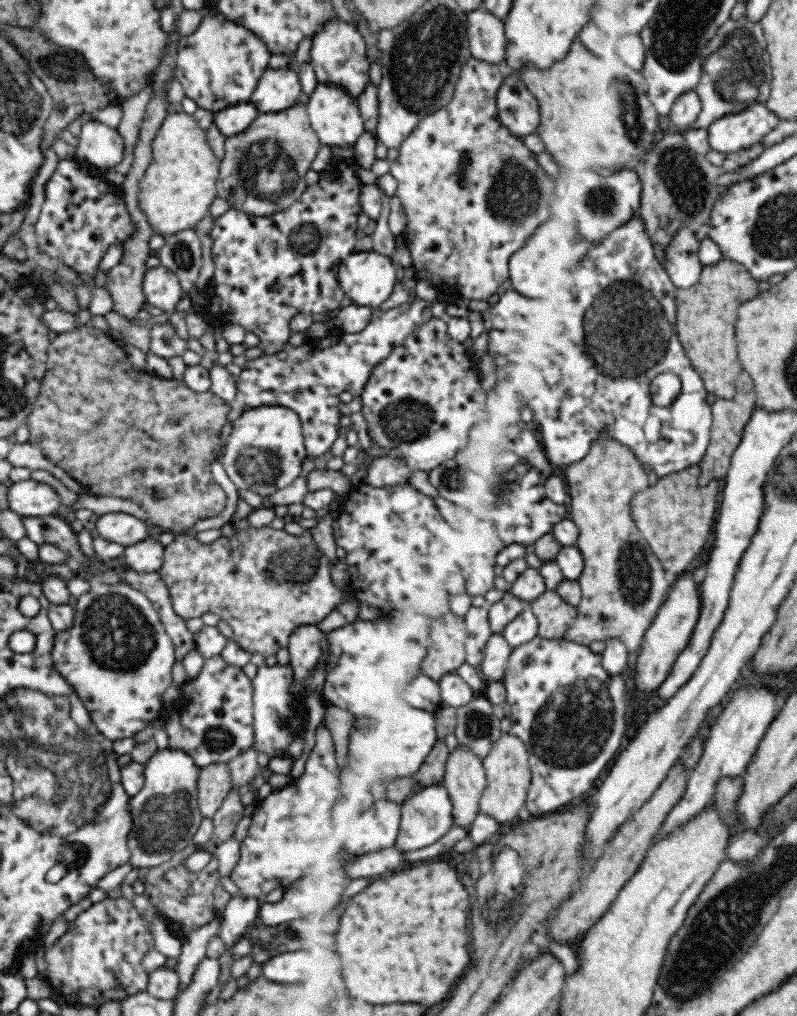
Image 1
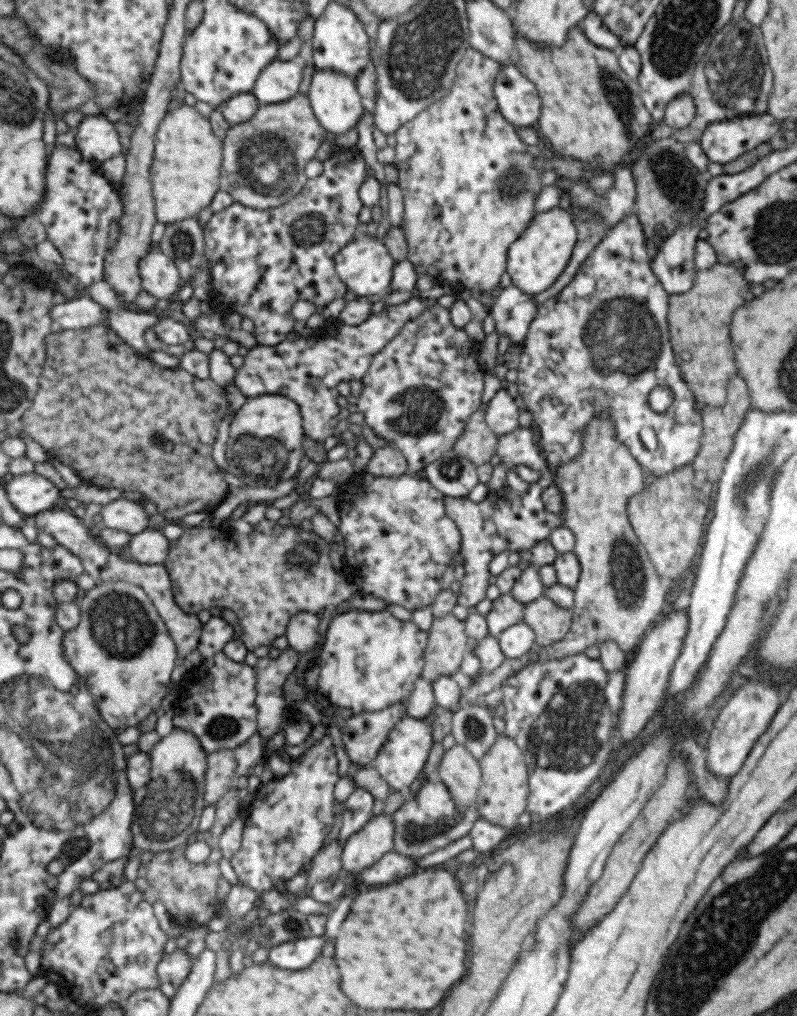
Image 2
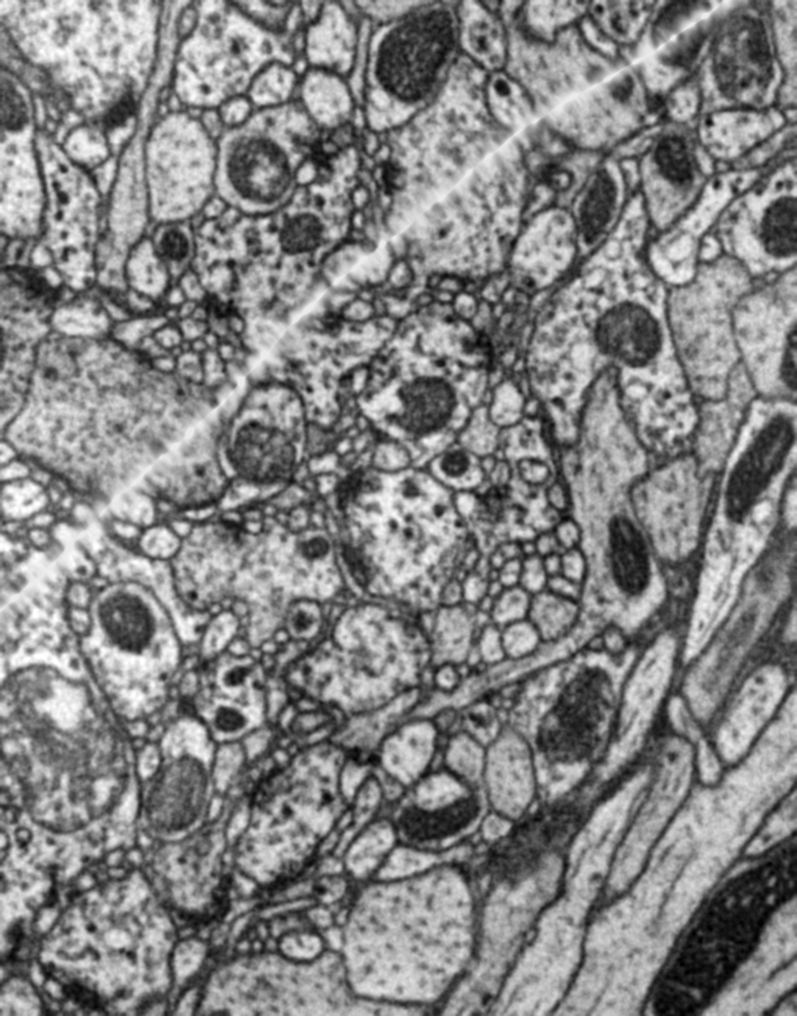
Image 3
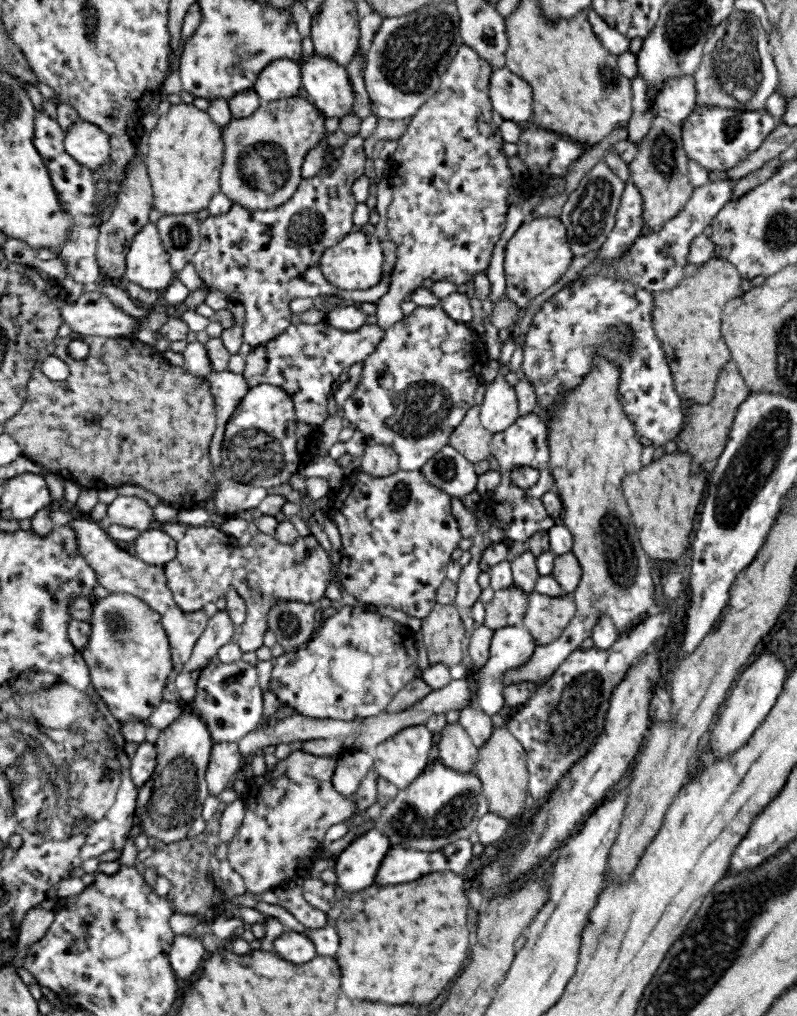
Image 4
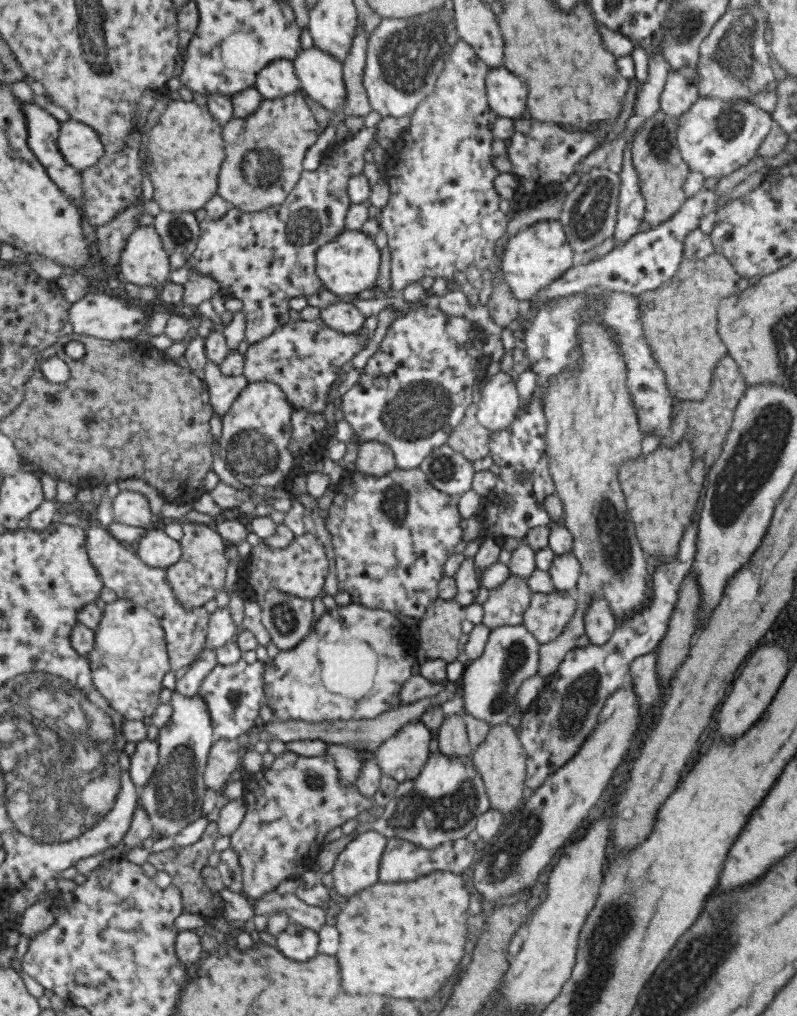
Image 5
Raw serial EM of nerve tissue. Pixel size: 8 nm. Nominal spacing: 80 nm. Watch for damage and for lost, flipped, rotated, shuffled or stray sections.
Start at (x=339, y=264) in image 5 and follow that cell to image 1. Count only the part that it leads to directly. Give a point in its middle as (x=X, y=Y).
(x=367, y=278)

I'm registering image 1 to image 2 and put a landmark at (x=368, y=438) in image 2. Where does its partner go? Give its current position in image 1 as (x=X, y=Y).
(x=365, y=446)

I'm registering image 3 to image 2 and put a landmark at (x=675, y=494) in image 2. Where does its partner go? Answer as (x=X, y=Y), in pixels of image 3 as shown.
(x=681, y=489)

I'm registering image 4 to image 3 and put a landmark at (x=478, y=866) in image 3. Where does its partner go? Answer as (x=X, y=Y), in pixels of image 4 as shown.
(x=472, y=871)

